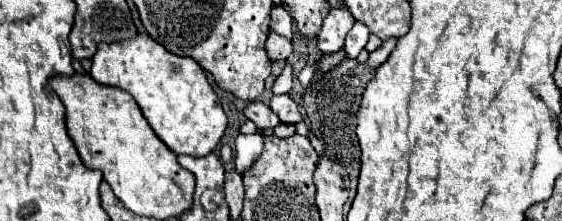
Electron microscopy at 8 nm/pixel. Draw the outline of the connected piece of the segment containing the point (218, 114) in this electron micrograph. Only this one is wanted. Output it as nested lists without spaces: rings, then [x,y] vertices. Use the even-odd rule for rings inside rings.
[[[148,35],[112,45],[102,43],[92,59],[90,75],[102,85],[128,91],[140,105],[154,133],[176,155],[204,157],[216,149],[224,135],[226,115],[204,69],[190,57],[172,55]]]

